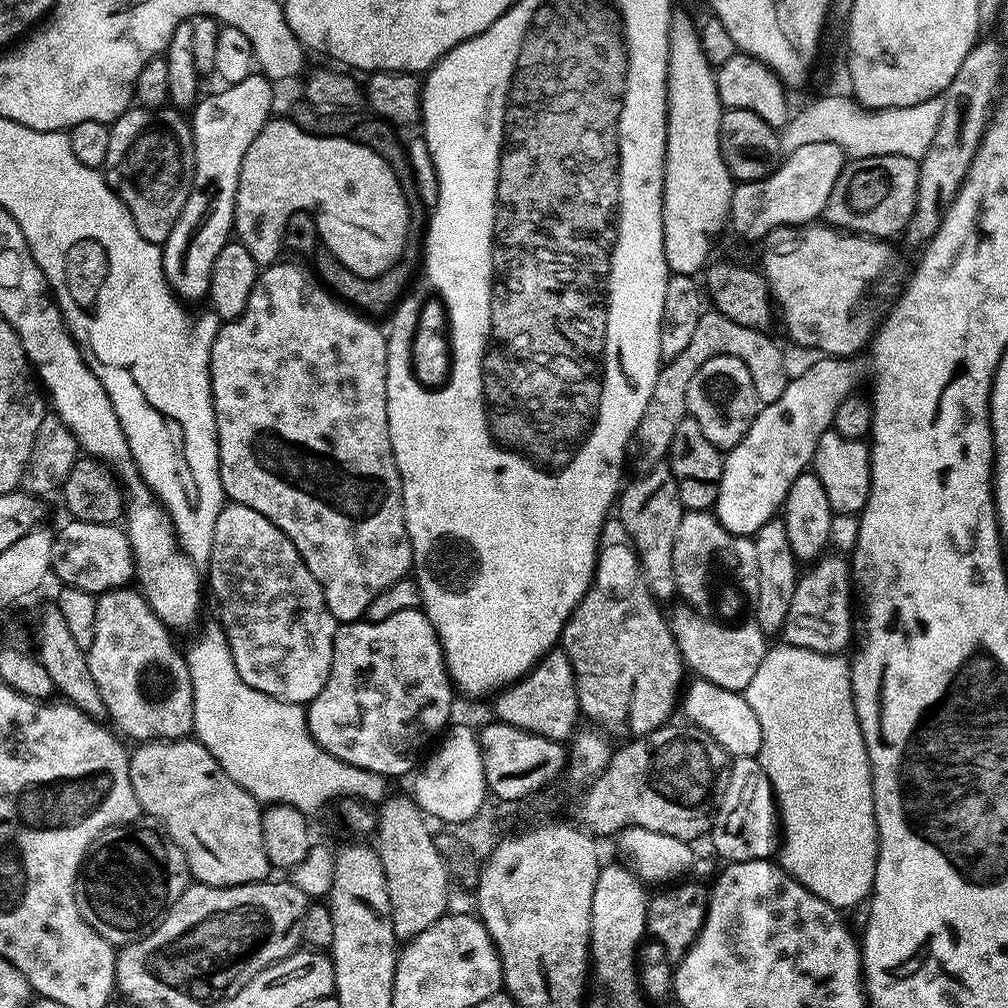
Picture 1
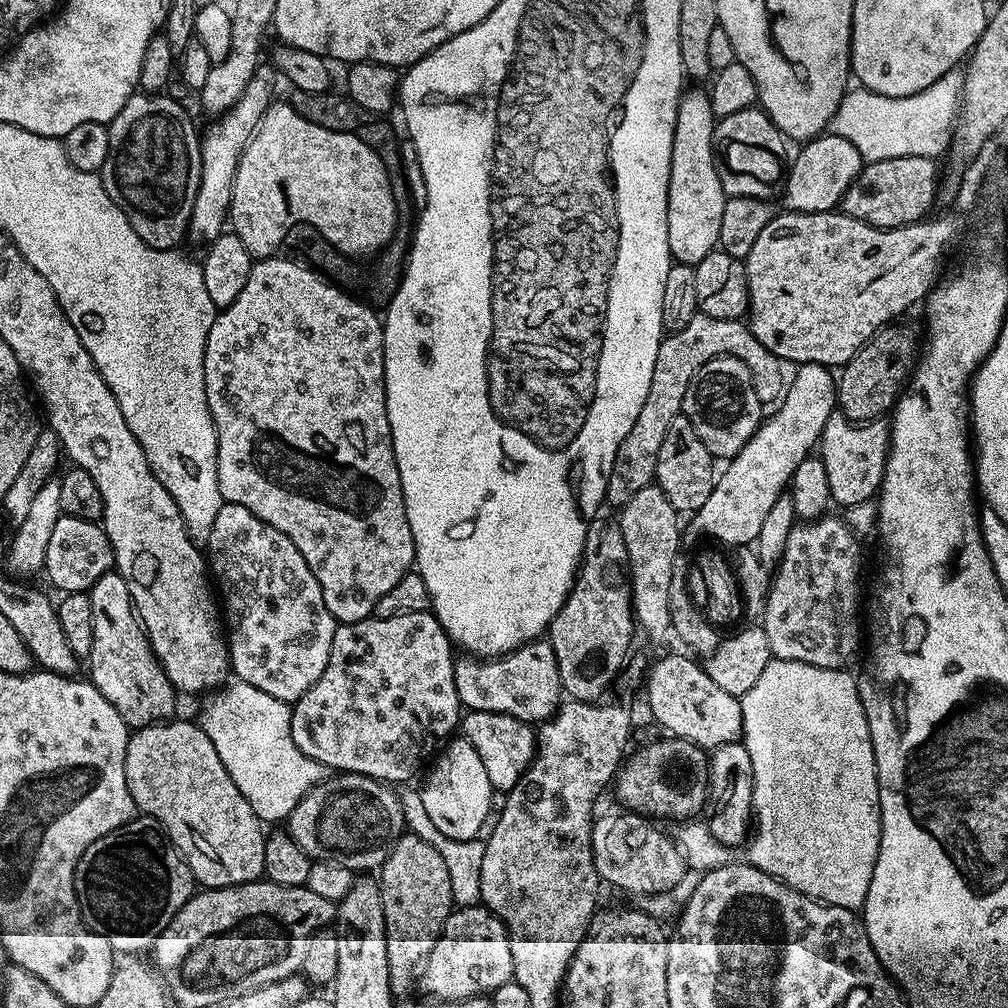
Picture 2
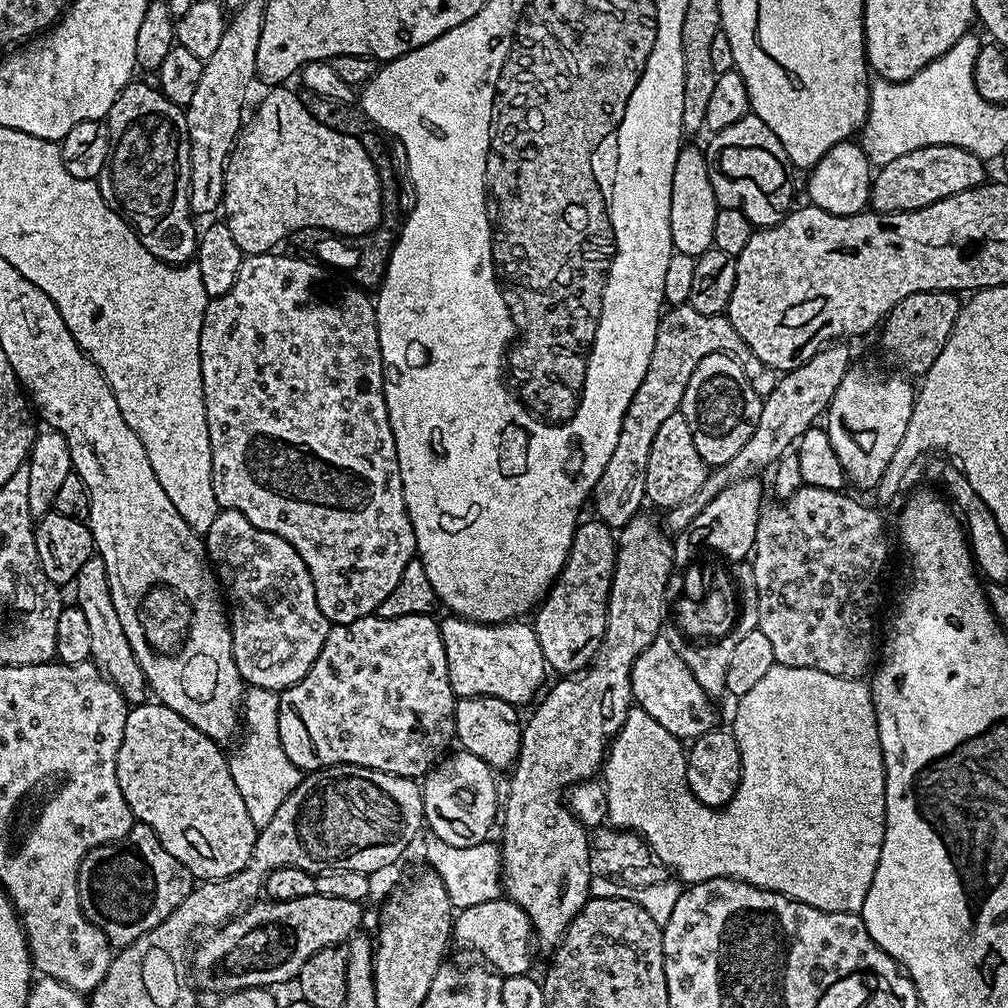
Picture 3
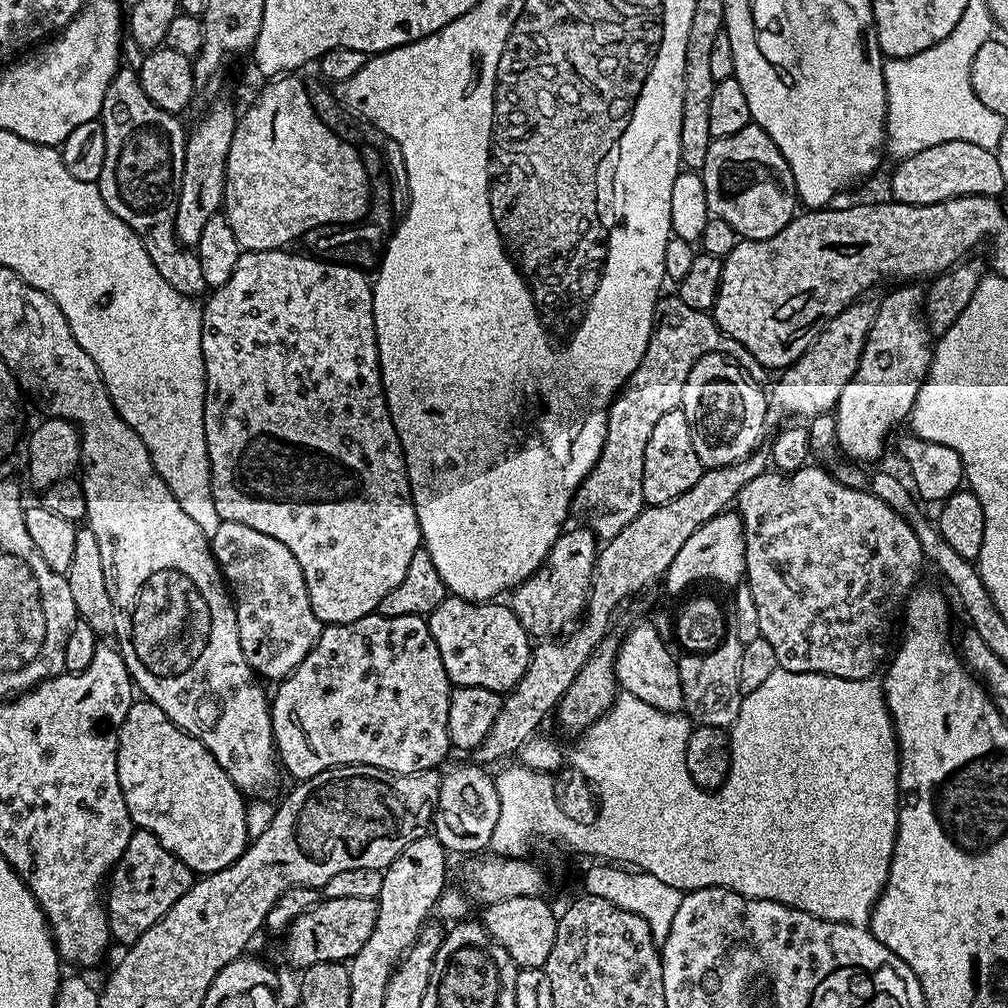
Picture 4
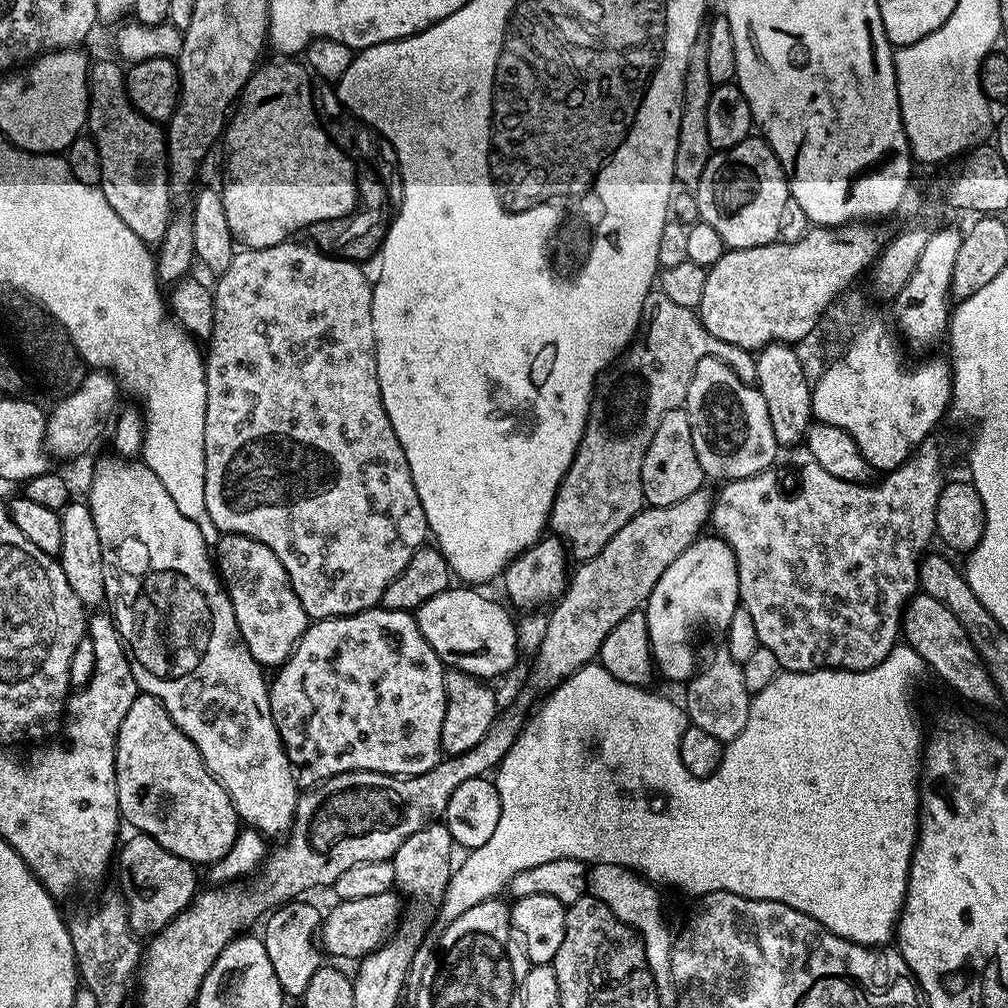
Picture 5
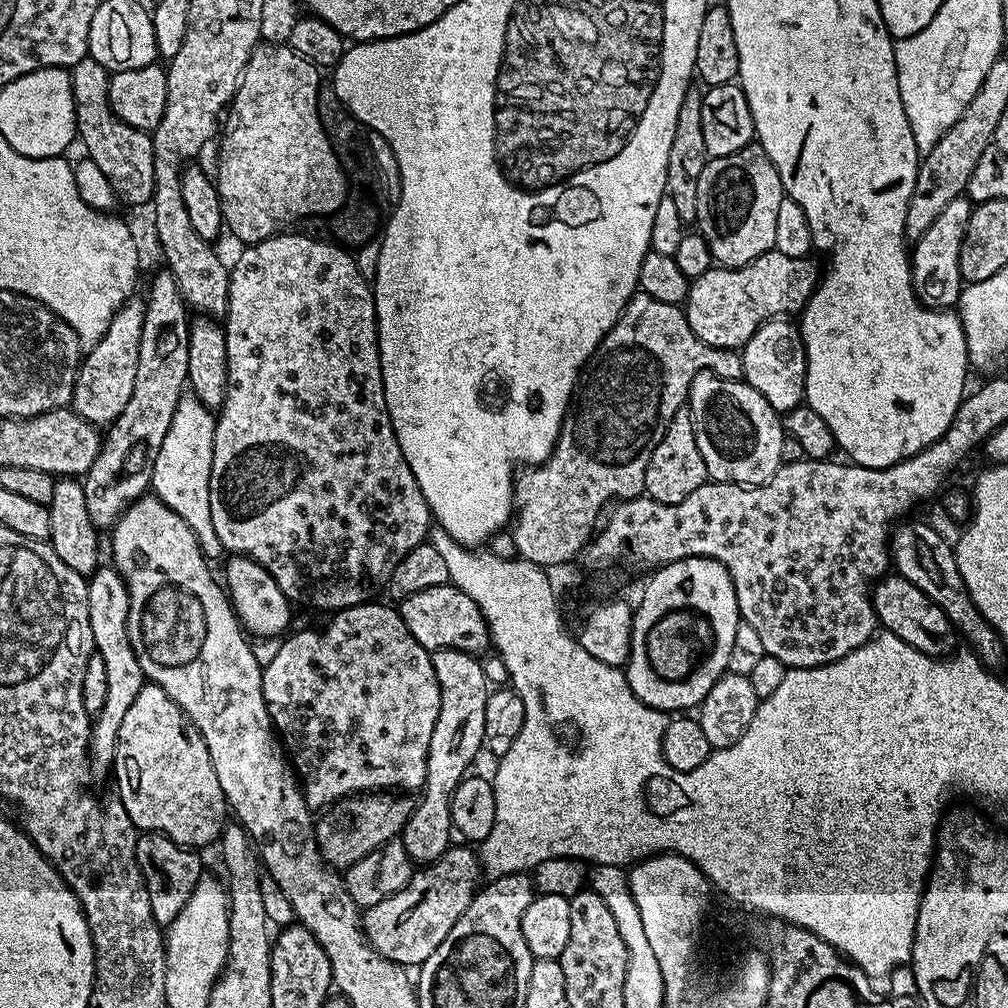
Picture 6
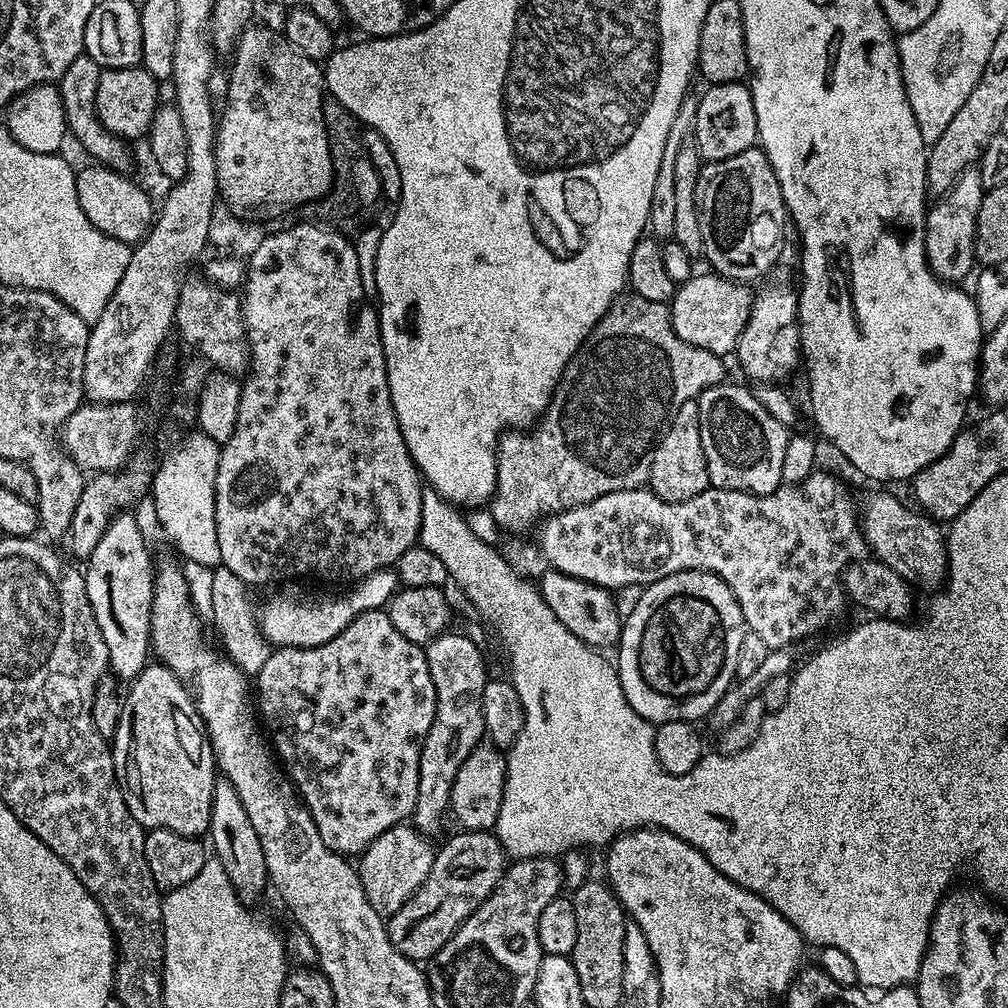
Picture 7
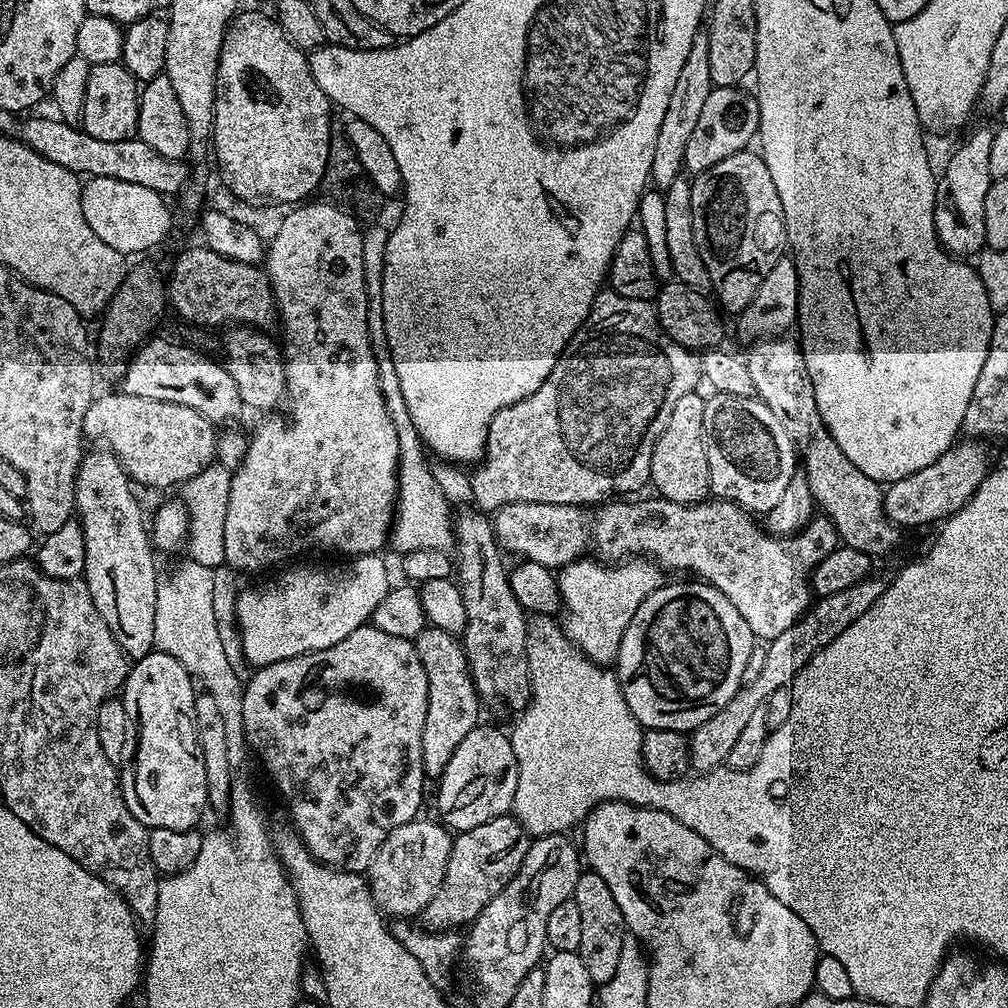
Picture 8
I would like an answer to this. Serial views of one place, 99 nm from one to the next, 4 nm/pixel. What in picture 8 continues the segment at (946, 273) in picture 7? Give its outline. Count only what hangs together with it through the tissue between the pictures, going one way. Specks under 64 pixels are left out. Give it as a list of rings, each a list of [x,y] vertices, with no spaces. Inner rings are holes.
[[[991,127],[974,129],[953,150],[944,173],[941,171],[936,181],[934,226],[941,246],[957,258],[975,257],[986,247],[986,190],[990,190],[993,182],[990,174],[992,134]]]

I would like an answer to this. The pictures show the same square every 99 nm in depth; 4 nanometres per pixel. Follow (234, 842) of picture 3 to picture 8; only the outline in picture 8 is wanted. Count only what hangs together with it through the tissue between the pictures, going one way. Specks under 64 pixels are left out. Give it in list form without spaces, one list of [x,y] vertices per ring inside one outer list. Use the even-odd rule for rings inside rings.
[[[155,650],[139,657],[129,667],[128,676],[124,680],[122,699],[126,706],[126,714],[130,714],[136,729],[136,755],[133,756],[128,770],[132,772],[123,773],[122,776],[124,801],[130,814],[134,814],[134,818],[138,818],[138,822],[142,822],[149,830],[196,828],[200,815],[208,808],[206,766],[200,757],[194,722],[194,702],[198,692],[197,689],[192,689],[192,684],[194,677],[183,668],[178,659]]]

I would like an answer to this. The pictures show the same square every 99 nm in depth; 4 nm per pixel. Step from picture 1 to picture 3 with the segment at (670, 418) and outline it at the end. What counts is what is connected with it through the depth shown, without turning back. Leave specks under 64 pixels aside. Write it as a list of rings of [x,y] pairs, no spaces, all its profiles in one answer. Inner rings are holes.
[[[689,303],[669,307],[661,315],[654,338],[654,350],[650,354],[650,366],[646,366],[646,378],[642,378],[642,386],[638,386],[638,394],[634,394],[626,410],[622,430],[618,434],[618,446],[614,446],[614,454],[610,454],[610,462],[606,462],[606,470],[602,470],[602,478],[598,478],[596,489],[590,497],[591,507],[596,507],[595,519],[613,530],[619,530],[641,511],[640,503],[643,505],[646,500],[646,462],[650,462],[654,434],[658,434],[662,422],[666,422],[670,414],[679,412],[686,382],[690,382],[690,374],[698,362],[719,352],[737,360],[754,394],[763,398],[770,394],[770,390],[774,390],[777,373],[767,368],[762,358],[755,356],[750,346],[738,338],[738,330],[730,326],[727,315],[698,314],[698,310],[694,310]]]

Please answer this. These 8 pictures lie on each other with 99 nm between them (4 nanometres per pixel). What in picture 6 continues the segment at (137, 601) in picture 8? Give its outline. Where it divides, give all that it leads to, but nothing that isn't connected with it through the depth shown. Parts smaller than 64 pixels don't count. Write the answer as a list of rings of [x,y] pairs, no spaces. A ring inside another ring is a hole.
[[[101,566],[92,573],[88,580],[88,609],[90,610],[90,626],[94,630],[94,642],[96,652],[106,662],[106,682],[108,683],[108,697],[106,706],[100,711],[100,715],[91,721],[92,738],[90,741],[90,768],[93,773],[104,772],[113,767],[116,758],[116,739],[118,730],[122,726],[122,718],[126,718],[126,710],[138,698],[138,690],[146,683],[142,666],[138,666],[138,658],[128,641],[128,587],[124,585],[124,579],[112,566]]]

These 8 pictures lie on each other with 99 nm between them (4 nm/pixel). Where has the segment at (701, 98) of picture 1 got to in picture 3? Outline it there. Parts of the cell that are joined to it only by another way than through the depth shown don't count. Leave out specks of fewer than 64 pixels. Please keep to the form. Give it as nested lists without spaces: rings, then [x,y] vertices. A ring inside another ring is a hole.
[[[681,147],[674,162],[674,178],[670,194],[670,230],[673,249],[698,257],[713,247],[714,222],[718,209],[714,186],[710,186],[710,170],[703,151],[698,147]]]

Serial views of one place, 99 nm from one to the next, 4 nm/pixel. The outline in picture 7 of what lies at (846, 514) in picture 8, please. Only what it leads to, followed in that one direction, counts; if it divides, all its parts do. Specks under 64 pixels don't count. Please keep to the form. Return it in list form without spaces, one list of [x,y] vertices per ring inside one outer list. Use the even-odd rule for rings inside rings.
[[[872,492],[865,498],[864,504],[862,500],[859,518],[864,543],[875,559],[890,566],[890,570],[894,570],[917,589],[940,590],[945,587],[948,579],[946,536],[943,531],[936,529],[939,527],[929,517],[921,514],[915,507],[907,508],[898,497],[891,496],[888,492]]]

